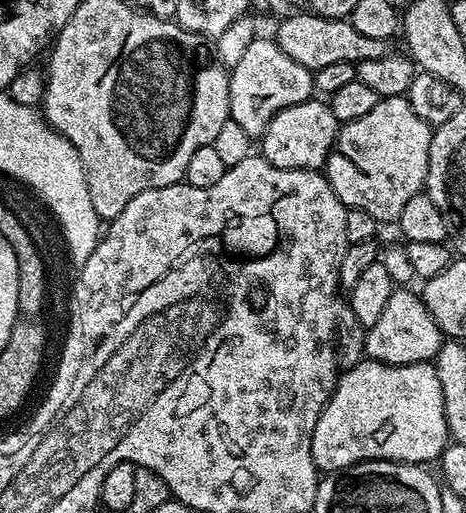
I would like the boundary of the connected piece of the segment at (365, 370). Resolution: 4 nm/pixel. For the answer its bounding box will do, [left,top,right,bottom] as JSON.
[311,360,449,472]

